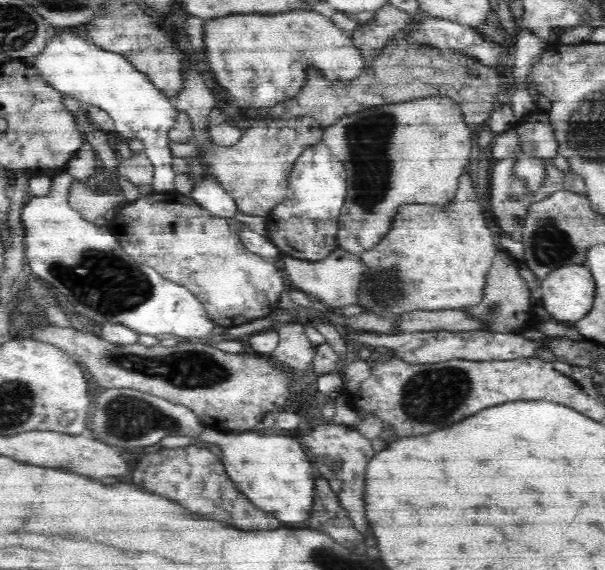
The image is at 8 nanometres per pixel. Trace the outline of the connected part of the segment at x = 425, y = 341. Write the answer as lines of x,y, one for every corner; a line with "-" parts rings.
467,328
467,330
455,330
455,332
447,331
447,330
435,330
435,331
419,331
419,332
405,332
405,333
392,333
392,334
383,334
383,333
377,333
377,331
370,330
368,334
365,332
358,332
356,335
351,335
350,338
359,339
360,341
364,341
366,343
369,343
371,345
377,346
377,345
386,345
387,347
390,347
391,350
393,350
393,356
390,360
393,359
411,364
411,365
422,365
422,364
433,364
438,362
445,362
451,359
469,359
469,360
511,360
511,358
521,358
521,356
531,356
531,354
535,353
535,350
538,348
539,345
537,343
534,343
533,341
529,340
528,338
525,338
521,332
493,332
489,331
485,328

